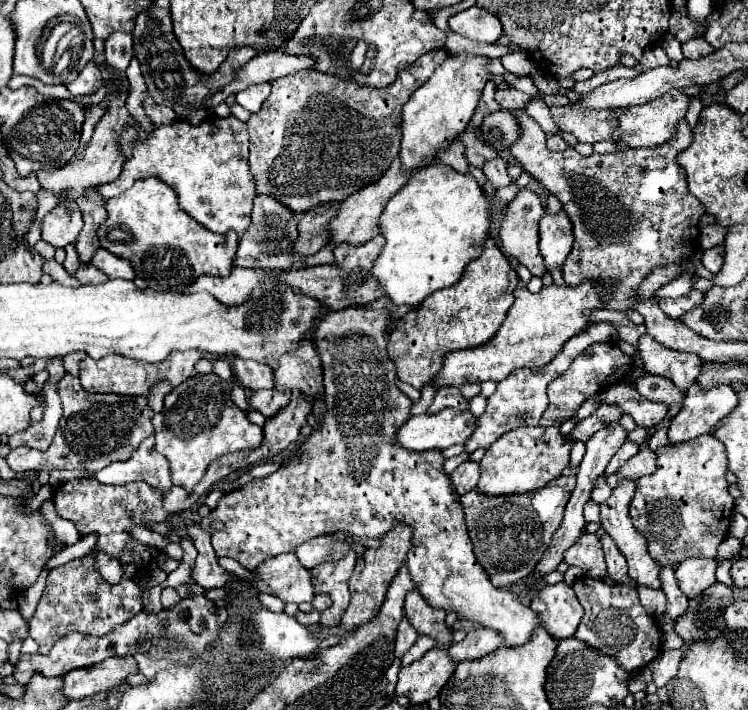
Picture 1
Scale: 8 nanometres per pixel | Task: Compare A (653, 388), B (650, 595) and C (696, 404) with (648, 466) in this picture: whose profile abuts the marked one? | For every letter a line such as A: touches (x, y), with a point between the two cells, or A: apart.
A: apart
B: apart
C: apart

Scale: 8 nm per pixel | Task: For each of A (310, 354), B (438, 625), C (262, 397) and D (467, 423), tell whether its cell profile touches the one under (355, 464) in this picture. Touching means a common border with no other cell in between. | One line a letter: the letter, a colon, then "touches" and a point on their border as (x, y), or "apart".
A: touches (320, 362)
B: touches (429, 603)
C: apart
D: touches (404, 447)

